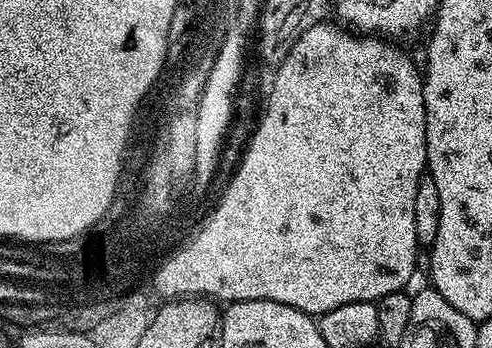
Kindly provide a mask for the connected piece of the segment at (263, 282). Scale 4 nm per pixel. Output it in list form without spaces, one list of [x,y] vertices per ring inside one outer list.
[[[323,22],[312,26],[308,30],[304,30],[304,34],[300,34],[300,38],[292,46],[292,50],[281,64],[277,65],[274,81],[270,84],[270,93],[266,96],[266,109],[261,109],[260,119],[257,121],[253,136],[246,146],[246,151],[242,153],[242,158],[238,162],[238,167],[233,176],[229,177],[226,193],[222,196],[222,201],[214,208],[214,213],[203,219],[202,227],[194,233],[198,240],[194,239],[194,244],[189,244],[183,251],[176,253],[174,258],[170,258],[165,267],[162,267],[161,275],[154,281],[153,287],[158,290],[162,298],[209,298],[215,302],[233,302],[235,300],[271,300],[272,302],[280,302],[284,306],[292,306],[301,312],[307,312],[308,315],[315,318],[325,314],[328,310],[336,310],[336,306],[344,306],[352,302],[364,302],[365,300],[376,302],[380,298],[384,298],[393,292],[403,291],[407,287],[406,283],[414,276],[414,267],[418,264],[418,251],[420,245],[416,238],[416,186],[422,180],[426,167],[426,107],[424,106],[424,94],[422,93],[423,73],[416,65],[410,61],[410,56],[406,52],[401,52],[397,48],[397,43],[391,42],[386,38],[379,38],[374,34],[355,34],[353,31],[347,30],[345,27],[339,26],[337,23]]]

